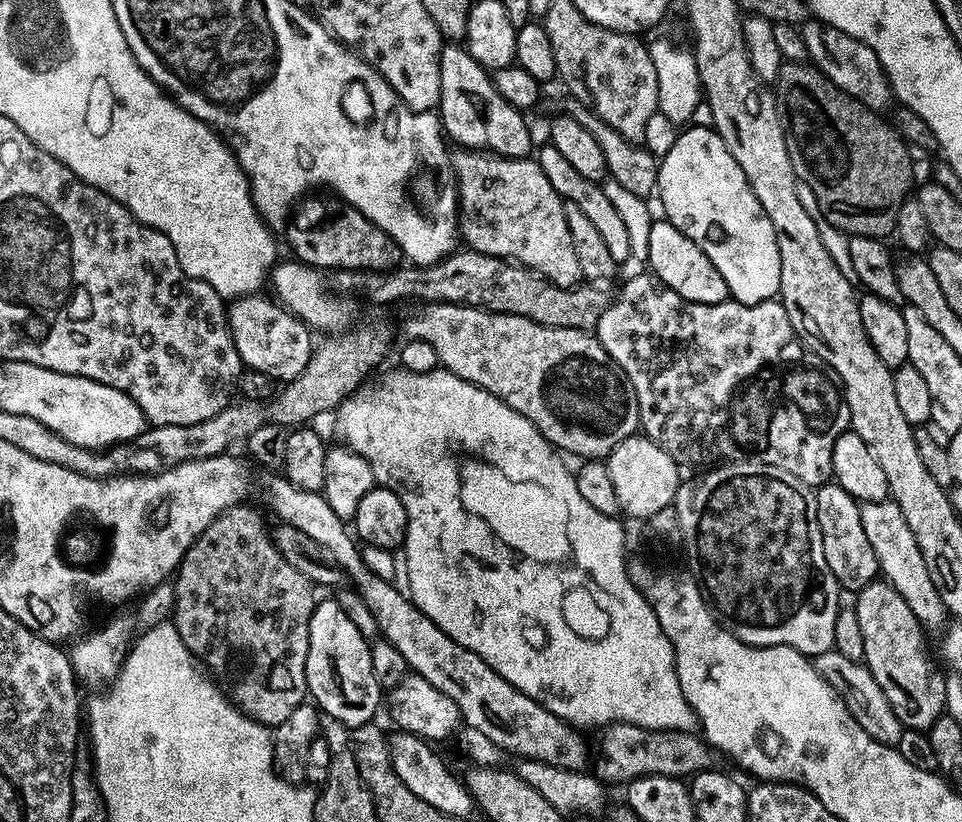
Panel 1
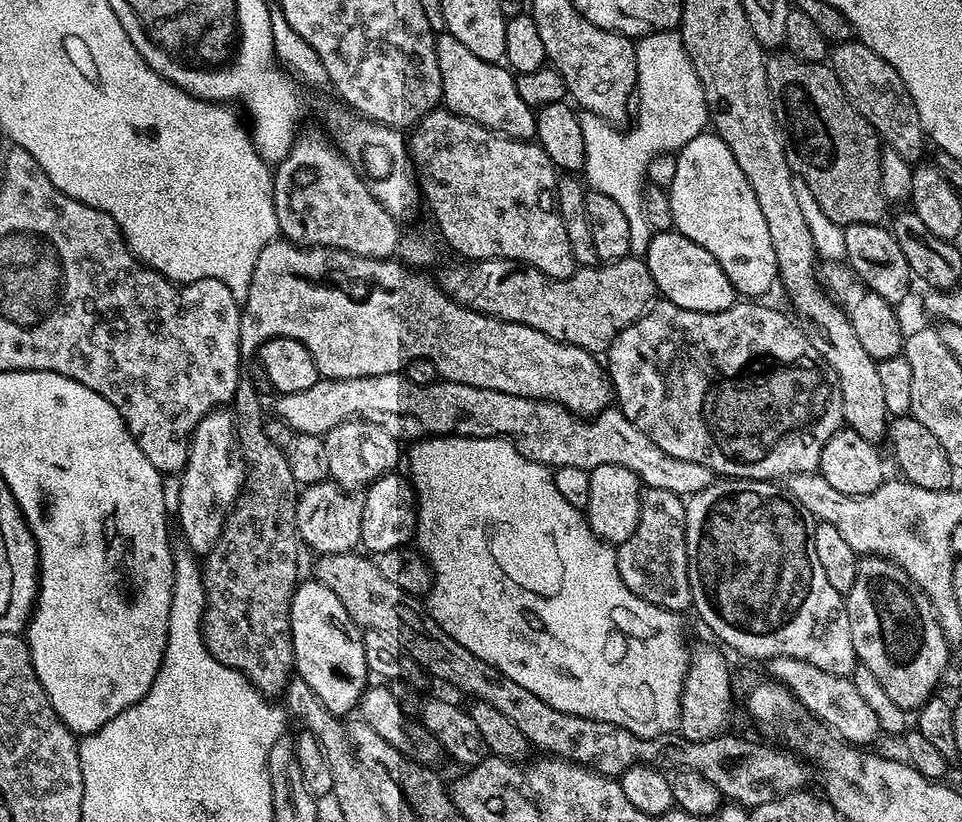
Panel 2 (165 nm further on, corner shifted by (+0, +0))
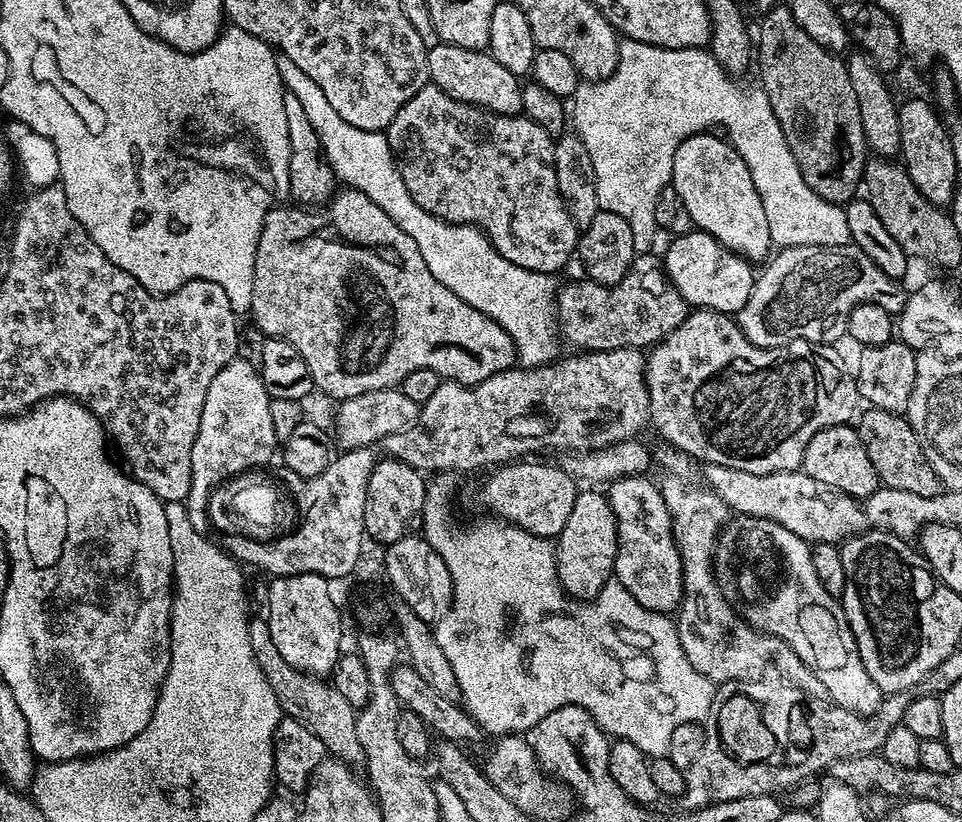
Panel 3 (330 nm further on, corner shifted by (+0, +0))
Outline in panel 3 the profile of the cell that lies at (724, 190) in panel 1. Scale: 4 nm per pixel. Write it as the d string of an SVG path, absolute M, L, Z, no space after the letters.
M716 134L686 138L686 142L682 142L682 146L678 146L674 154L670 183L674 190L678 190L680 206L690 214L693 225L699 231L710 234L723 248L738 253L749 262L764 262L769 259L774 245L770 238L770 226L766 222L766 210L762 210L762 198L758 198L758 190L754 186L754 178L750 178L746 162L742 162L727 139L719 140Z

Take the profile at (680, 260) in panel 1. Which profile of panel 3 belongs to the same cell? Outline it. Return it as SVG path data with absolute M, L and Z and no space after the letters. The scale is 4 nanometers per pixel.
M699 230L672 236L669 241L668 249L662 252L664 271L685 302L693 309L709 308L715 312L739 314L742 306L746 306L746 298L750 298L753 265L738 253L723 248L710 234Z

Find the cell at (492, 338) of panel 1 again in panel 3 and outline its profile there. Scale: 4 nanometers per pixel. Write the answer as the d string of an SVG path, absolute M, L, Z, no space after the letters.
M345 187L337 191L332 199L323 206L315 210L309 210L304 206L291 206L292 208L280 208L274 206L266 214L262 234L258 238L258 250L254 254L254 286L252 287L252 311L250 320L256 325L265 336L274 340L285 340L306 358L306 366L312 375L312 383L317 389L320 388L328 396L333 396L336 402L346 398L354 398L358 394L366 394L370 390L382 390L383 388L395 388L410 374L410 370L434 370L445 381L458 384L477 384L486 378L490 378L499 372L505 372L507 368L513 367L517 363L516 347L498 322L494 322L486 314L474 310L454 290L446 290L434 274L430 274L426 261L418 251L418 246L414 246L414 238L406 234L406 230L398 230L398 226L386 214L386 210L378 210L366 194L362 194L357 188Z

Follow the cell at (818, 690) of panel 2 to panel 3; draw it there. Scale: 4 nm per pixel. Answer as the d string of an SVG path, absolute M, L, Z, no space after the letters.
M671 454L664 460L670 471L659 477L660 493L672 519L674 542L680 551L684 593L674 616L676 633L690 658L693 672L710 678L719 686L739 680L759 680L768 667L777 672L793 688L801 688L813 700L824 700L828 691L808 667L782 642L782 638L759 632L748 625L739 611L720 591L717 577L713 572L716 541L730 519L730 509L718 498L718 494L704 483L701 473L696 472L693 461L683 454Z

